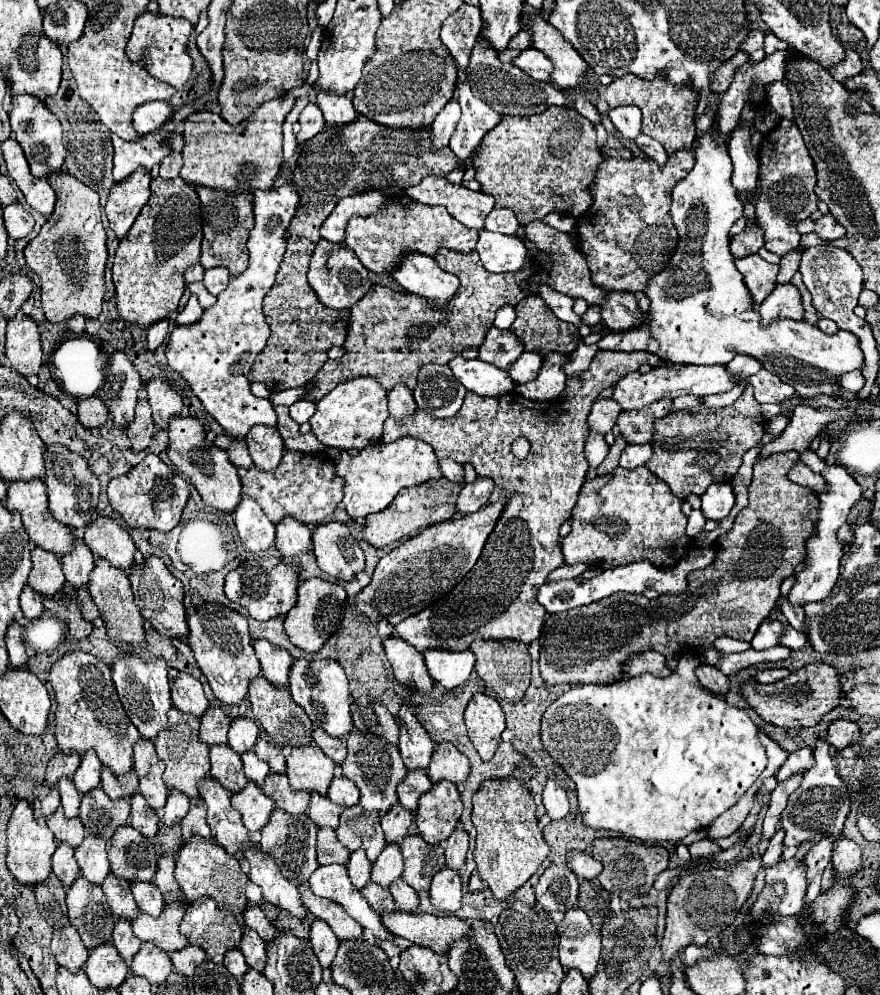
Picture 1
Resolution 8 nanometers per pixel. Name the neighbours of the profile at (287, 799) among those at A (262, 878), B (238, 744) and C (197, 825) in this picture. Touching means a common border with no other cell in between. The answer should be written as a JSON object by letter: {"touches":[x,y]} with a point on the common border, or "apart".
{"A":"apart","B":"apart","C":"apart"}

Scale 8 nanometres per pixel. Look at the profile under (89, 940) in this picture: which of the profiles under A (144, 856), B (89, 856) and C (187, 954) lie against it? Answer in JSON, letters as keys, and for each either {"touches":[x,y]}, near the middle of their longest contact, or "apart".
{"A":"apart","B":{"touches":[89,881]},"C":"apart"}

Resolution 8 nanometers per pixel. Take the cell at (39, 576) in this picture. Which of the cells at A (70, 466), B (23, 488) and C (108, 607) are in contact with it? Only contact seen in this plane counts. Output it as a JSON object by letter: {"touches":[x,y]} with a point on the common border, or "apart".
{"A":"apart","B":{"touches":[46,550]},"C":"apart"}

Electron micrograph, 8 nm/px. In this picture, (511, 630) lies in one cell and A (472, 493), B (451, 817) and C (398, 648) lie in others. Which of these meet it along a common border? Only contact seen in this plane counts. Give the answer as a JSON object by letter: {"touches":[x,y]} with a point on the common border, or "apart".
{"A":{"touches":[492,481]},"B":"apart","C":{"touches":[409,643]}}

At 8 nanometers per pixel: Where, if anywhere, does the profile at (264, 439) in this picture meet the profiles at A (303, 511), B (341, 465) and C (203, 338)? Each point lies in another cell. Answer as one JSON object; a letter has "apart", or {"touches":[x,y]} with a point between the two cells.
{"A":{"touches":[271,469]},"B":"apart","C":{"touches":[257,425]}}

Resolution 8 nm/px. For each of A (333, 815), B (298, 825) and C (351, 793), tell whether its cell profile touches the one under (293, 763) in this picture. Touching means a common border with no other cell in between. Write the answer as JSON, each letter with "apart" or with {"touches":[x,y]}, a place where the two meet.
{"A":{"touches":[318,793]},"B":"apart","C":{"touches":[329,785]}}

